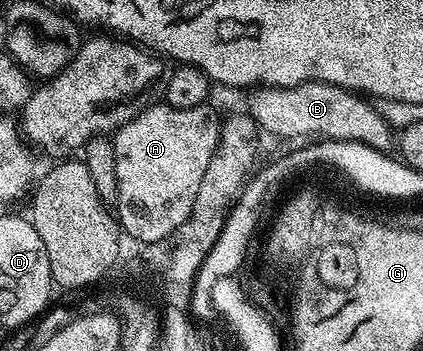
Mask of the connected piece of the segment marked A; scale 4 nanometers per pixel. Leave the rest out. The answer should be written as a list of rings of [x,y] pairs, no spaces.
[[[152,104],[141,111],[131,122],[114,131],[116,156],[117,222],[122,233],[136,238],[136,243],[161,241],[179,225],[184,224],[197,206],[199,185],[205,168],[219,143],[220,115],[215,115],[211,104],[197,108],[173,108],[166,104]]]

